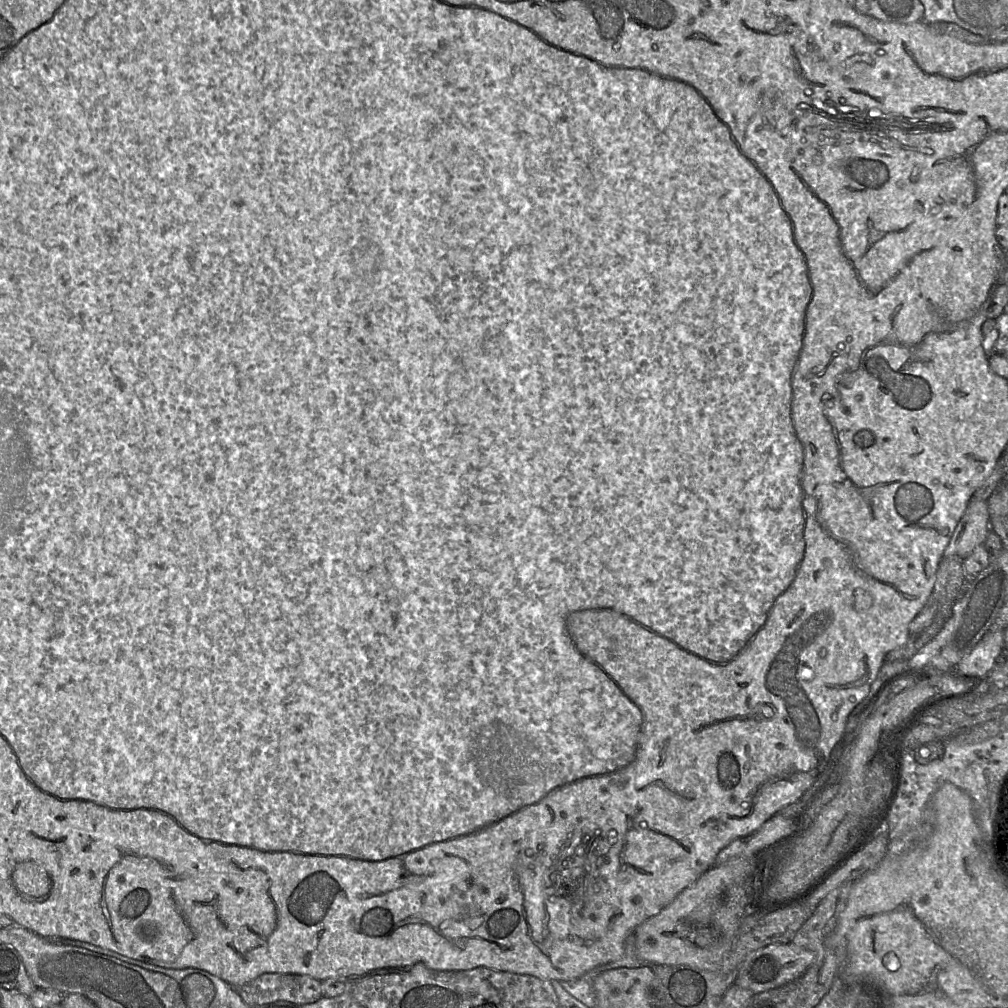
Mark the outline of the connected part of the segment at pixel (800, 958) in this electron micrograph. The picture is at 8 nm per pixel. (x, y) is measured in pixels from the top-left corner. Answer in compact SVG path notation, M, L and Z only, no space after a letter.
M793 942L771 944L749 953L742 962L734 984L754 994L777 988L800 977L814 962L812 951Z

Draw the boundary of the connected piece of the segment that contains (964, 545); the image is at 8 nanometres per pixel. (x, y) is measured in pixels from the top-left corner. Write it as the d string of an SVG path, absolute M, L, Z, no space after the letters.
M972 500L958 522L943 557L957 555L963 560L980 544L984 544L990 530L987 501Z

